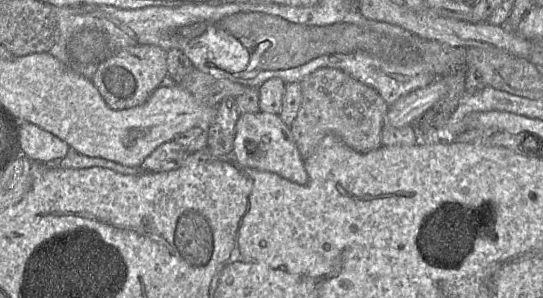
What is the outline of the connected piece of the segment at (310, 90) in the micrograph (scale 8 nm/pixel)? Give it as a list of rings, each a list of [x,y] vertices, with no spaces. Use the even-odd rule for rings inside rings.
[[[320,68],[299,84],[302,101],[290,130],[303,160],[315,152],[327,135],[336,136],[359,153],[367,153],[381,146],[381,132],[389,105],[373,88],[334,68]]]

